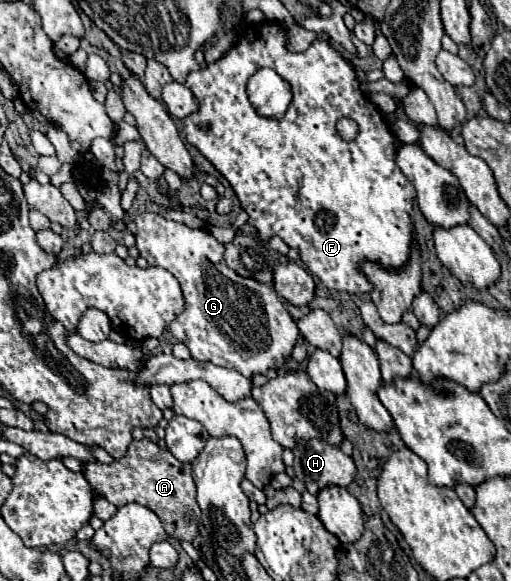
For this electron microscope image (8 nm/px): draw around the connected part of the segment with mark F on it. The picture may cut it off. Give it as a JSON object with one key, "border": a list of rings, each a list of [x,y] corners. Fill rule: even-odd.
{"border":[[[260,22],[246,26],[238,44],[218,62],[190,72],[186,86],[198,98],[200,108],[190,118],[184,118],[182,132],[232,184],[242,208],[250,216],[248,222],[258,230],[264,242],[276,234],[290,248],[298,248],[302,262],[330,290],[370,292],[372,284],[358,270],[360,260],[374,260],[382,268],[404,266],[414,240],[410,210],[416,200],[416,190],[394,162],[398,138],[392,134],[390,124],[368,96],[364,96],[352,64],[346,62],[328,38],[314,40],[306,52],[290,52],[284,24]],[[260,68],[274,68],[292,88],[294,98],[280,120],[260,116],[248,100],[248,80]],[[342,116],[354,118],[360,126],[354,142],[344,142],[336,132],[336,122]]]}

